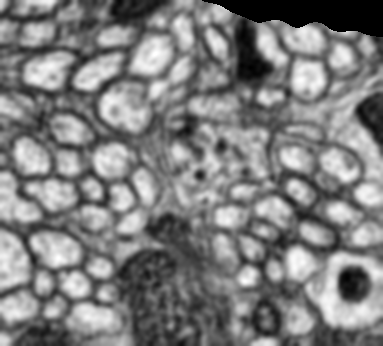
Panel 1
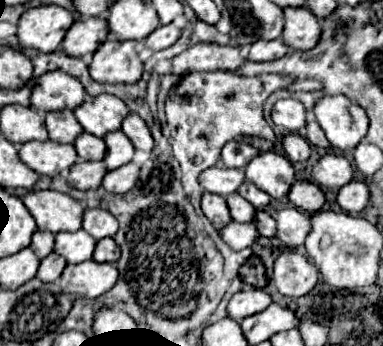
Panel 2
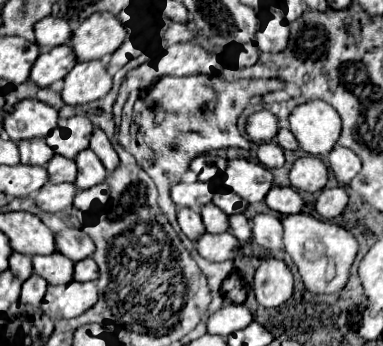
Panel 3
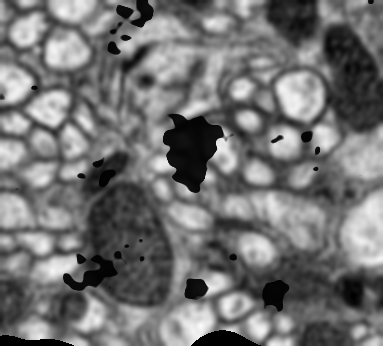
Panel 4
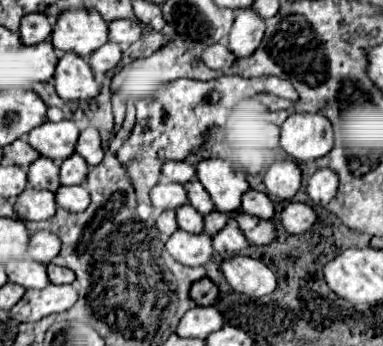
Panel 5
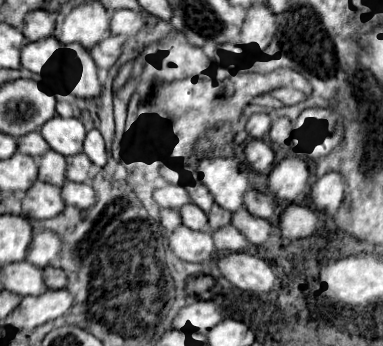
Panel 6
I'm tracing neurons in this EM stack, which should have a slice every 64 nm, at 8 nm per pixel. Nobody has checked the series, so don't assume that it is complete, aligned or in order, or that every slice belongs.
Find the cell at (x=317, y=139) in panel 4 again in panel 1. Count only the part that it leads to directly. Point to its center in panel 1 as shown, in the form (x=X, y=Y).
(x=369, y=195)

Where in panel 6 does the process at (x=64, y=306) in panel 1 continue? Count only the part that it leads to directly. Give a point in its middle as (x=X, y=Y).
(x=0, y=307)

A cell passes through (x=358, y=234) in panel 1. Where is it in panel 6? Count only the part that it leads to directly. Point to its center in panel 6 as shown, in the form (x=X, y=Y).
(x=297, y=223)

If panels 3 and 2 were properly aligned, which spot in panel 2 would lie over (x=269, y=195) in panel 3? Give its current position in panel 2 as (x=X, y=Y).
(x=285, y=189)

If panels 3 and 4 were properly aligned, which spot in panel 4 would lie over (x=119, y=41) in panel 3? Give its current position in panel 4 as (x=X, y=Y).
(x=97, y=12)

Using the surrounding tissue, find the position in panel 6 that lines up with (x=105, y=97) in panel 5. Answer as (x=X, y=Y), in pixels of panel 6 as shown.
(x=108, y=99)

